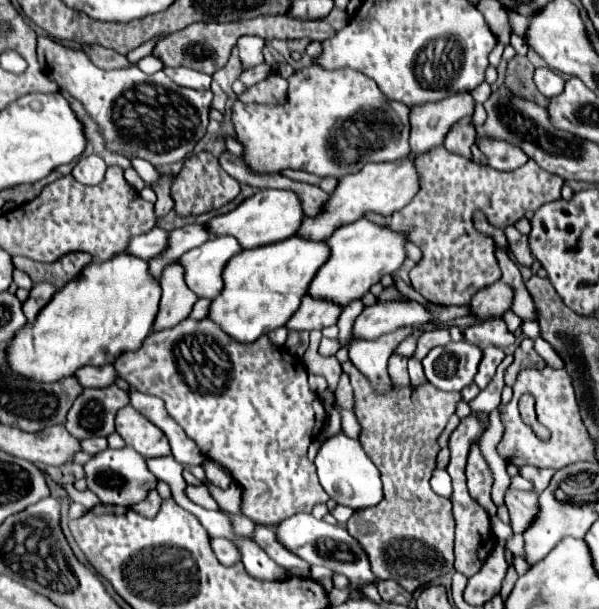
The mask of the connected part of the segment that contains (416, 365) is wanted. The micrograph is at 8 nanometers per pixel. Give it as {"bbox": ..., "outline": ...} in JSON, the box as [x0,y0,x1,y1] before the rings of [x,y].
{"bbox":[408,357,427,387],"outline":[[[414,357],[408,360],[408,374],[412,386],[417,387],[427,381],[421,362]]]}

